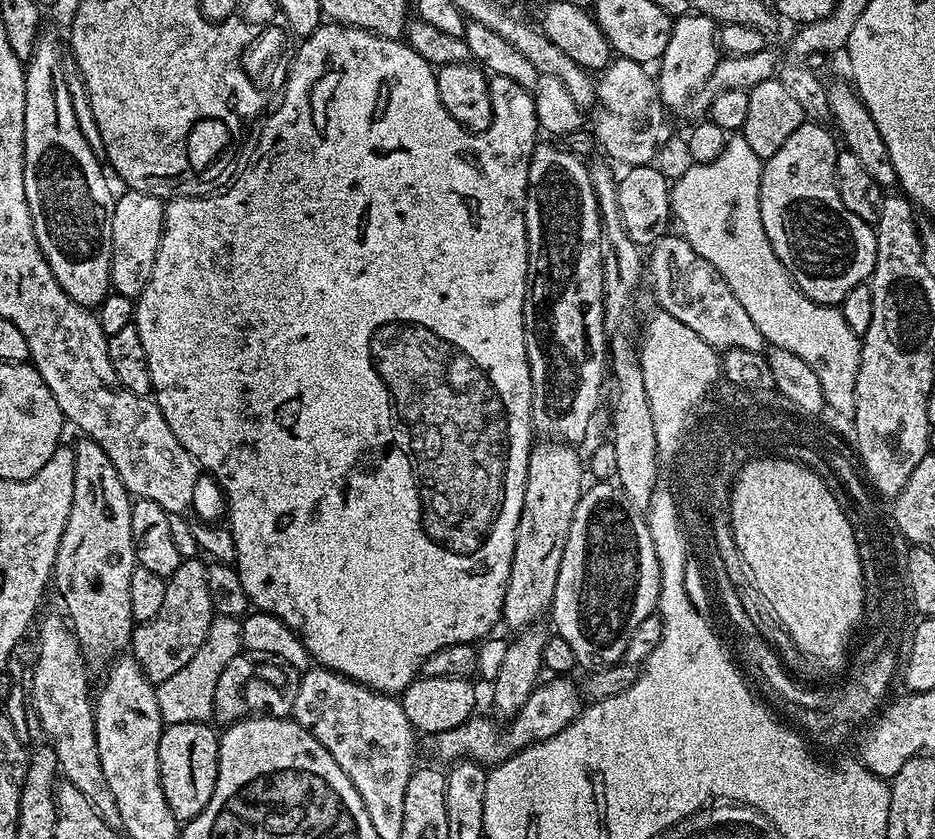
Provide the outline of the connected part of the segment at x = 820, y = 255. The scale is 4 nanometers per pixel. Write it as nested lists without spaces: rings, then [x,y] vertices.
[[[820,122],[800,124],[798,130],[794,130],[794,134],[790,134],[790,138],[786,138],[786,142],[782,142],[780,149],[769,160],[763,161],[764,169],[760,179],[760,213],[762,214],[762,226],[766,230],[766,238],[770,238],[770,246],[774,250],[774,254],[782,262],[782,266],[786,266],[786,270],[792,276],[792,281],[816,304],[836,306],[839,305],[841,300],[846,298],[846,294],[850,294],[850,290],[854,290],[854,286],[865,283],[871,277],[872,271],[875,270],[876,229],[873,225],[862,222],[862,218],[858,218],[858,214],[850,214],[850,210],[846,210],[846,205],[842,202],[842,198],[838,194],[838,186],[836,185],[838,140],[831,131],[828,133],[824,127],[825,125]]]

